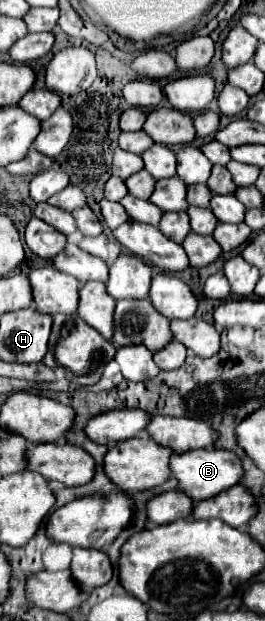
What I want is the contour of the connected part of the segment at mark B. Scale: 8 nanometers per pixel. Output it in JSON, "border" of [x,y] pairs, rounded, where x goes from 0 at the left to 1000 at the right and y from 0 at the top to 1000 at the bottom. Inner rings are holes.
{"border":[[[762,721],[762,725],[709,725],[694,731],[657,731],[642,741],[642,757],[649,767],[672,773],[672,786],[709,795],[732,808],[808,802],[815,795],[868,789],[875,783],[906,779],[921,767],[921,754],[898,741],[860,741],[853,725],[815,725],[815,721]]]}

